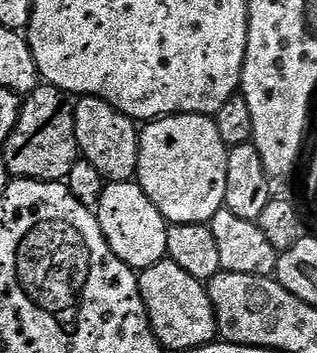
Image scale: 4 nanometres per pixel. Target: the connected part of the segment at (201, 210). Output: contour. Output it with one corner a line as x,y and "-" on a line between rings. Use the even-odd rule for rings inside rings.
176,113
173,117
160,117
149,123
142,137
138,161
172,192
176,200
172,205
173,220
178,223
198,223
202,219
211,220
219,209
225,208
230,193
229,152
229,146
220,137
219,128
211,116

